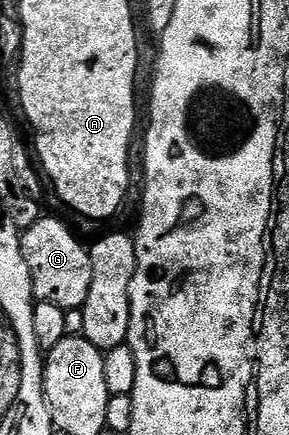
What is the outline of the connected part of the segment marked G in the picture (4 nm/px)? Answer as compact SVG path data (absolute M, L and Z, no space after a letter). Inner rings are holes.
M41 217L37 223L23 228L20 244L26 257L26 265L32 274L32 290L37 300L56 303L59 307L83 308L92 284L92 257L87 246L80 244L80 239L60 219Z

